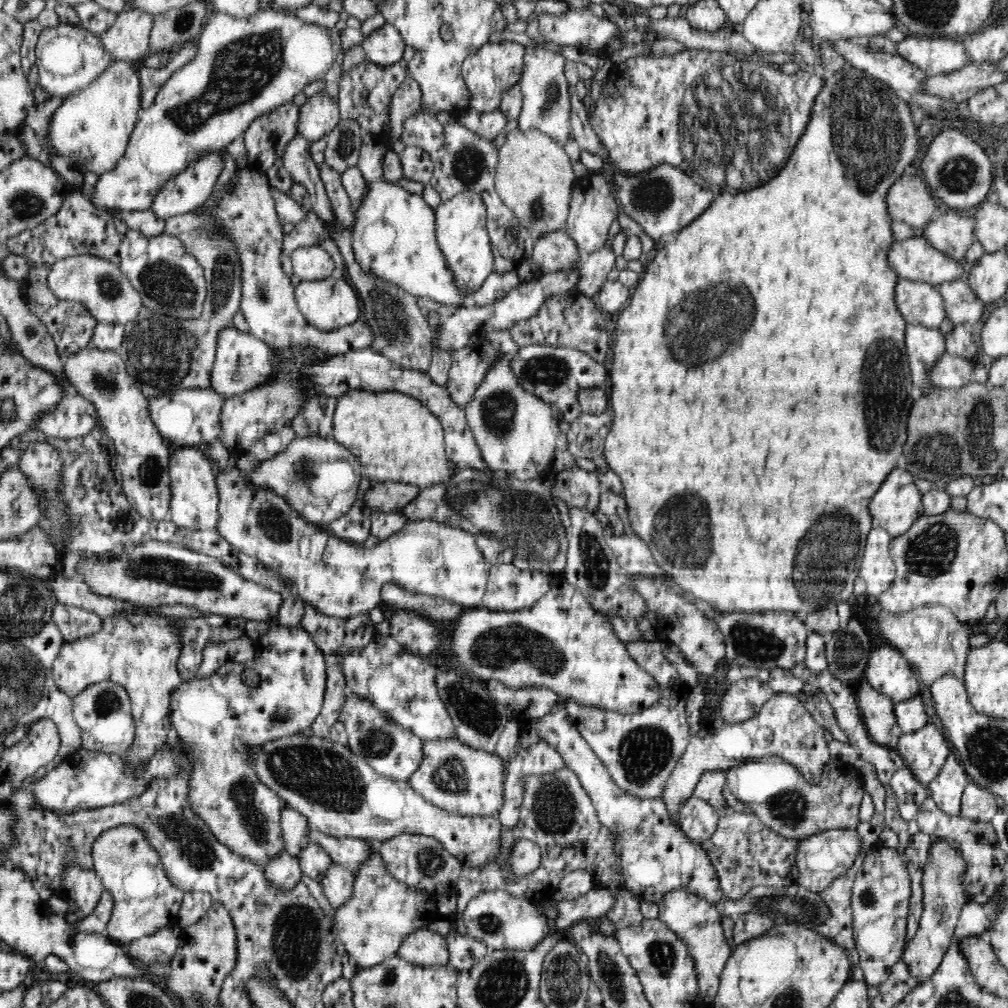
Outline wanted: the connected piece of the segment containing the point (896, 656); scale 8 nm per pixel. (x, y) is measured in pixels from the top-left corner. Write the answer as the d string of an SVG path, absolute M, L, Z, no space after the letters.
M892 647L870 653L863 678L874 690L889 696L896 704L918 695L916 676L904 655Z

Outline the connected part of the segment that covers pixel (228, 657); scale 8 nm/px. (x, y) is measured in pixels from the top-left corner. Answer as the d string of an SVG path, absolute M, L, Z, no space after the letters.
M246 634L225 642L207 642L203 648L203 659L197 670L196 678L208 678L228 661L248 662L255 657L255 649L255 642Z

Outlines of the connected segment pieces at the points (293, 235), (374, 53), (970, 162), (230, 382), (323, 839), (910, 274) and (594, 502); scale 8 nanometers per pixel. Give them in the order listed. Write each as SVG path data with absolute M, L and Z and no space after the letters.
M310 209L308 216L296 224L294 231L284 236L280 262L282 262L282 269L286 275L291 274L288 257L293 250L318 245L322 240L332 240L332 230L329 230L329 227L325 226Z
M385 23L362 41L368 60L377 65L391 65L402 60L406 43L394 26Z
M956 130L940 132L928 146L921 169L931 194L941 202L944 210L962 211L972 206L976 207L992 196L990 194L992 164L986 152L962 132Z
M228 324L220 332L219 340L216 342L216 356L214 368L212 368L212 387L225 399L232 398L236 394L252 391L252 388L268 384L272 376L278 374L273 348L269 347L263 340L252 336L249 332L240 332L235 326Z
M312 828L309 830L309 842L323 846L334 863L352 871L354 876L356 868L368 858L368 852L372 852L362 839L330 836Z
M920 232L908 240L894 241L887 263L900 279L922 281L938 286L944 281L965 278L968 266L928 244Z
M575 467L552 475L554 484L551 493L554 497L565 502L569 508L580 508L592 514L596 512L602 487L595 472Z

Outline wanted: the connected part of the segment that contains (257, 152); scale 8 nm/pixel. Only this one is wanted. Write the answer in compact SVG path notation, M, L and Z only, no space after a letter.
M292 102L284 103L284 106L271 110L267 115L253 119L248 130L245 130L243 134L247 150L247 167L266 175L271 186L285 195L288 195L288 192L292 190L294 180L283 165L283 156L288 142L297 135L298 115L298 107Z

